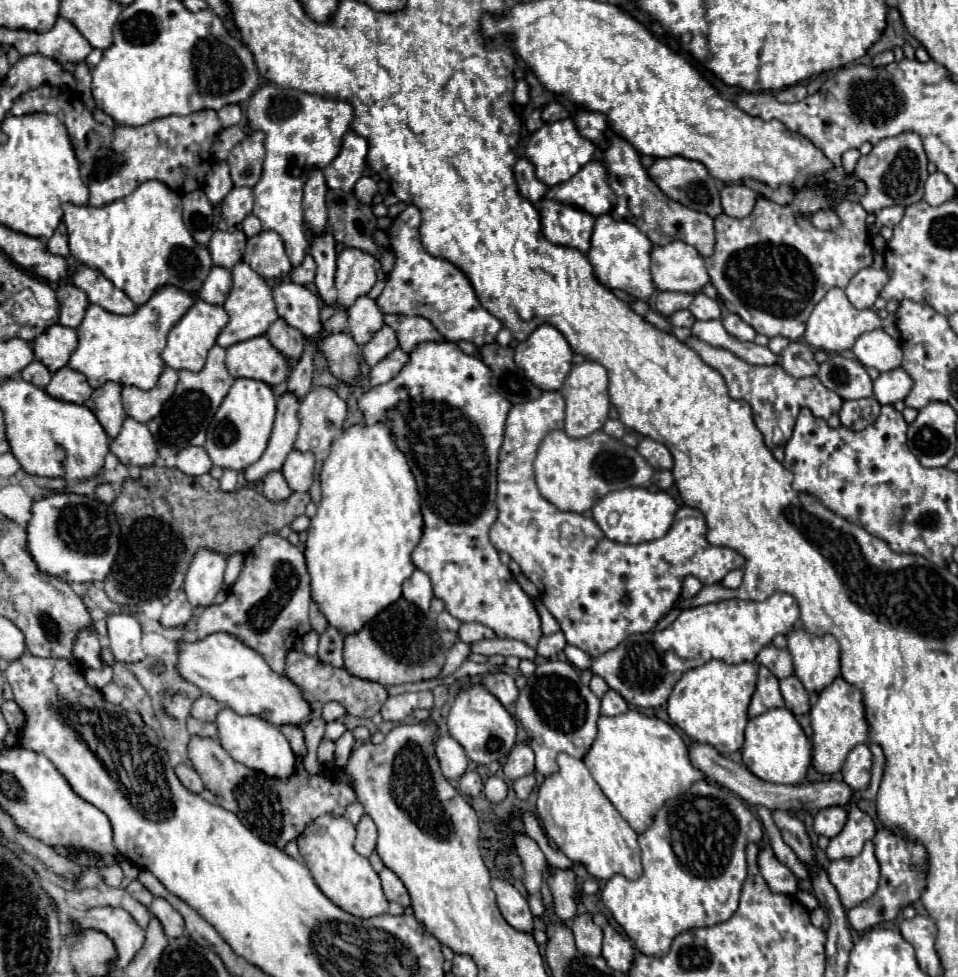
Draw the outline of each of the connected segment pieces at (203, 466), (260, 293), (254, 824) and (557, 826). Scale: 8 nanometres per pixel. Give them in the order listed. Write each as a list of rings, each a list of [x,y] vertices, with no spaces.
[[[188,446],[176,454],[176,468],[180,468],[188,476],[202,476],[208,474],[212,468],[210,456],[200,446]]]
[[[238,262],[238,266],[232,268],[232,278],[234,278],[232,292],[228,294],[228,298],[224,302],[224,310],[228,312],[230,322],[222,328],[222,332],[216,340],[216,344],[220,344],[222,348],[228,348],[242,340],[250,340],[254,336],[262,336],[268,330],[268,326],[274,320],[278,320],[274,298],[272,298],[272,288],[270,288],[270,284],[266,284],[264,278],[260,278],[246,262]]]
[[[192,736],[188,744],[188,756],[206,788],[218,798],[216,802],[222,808],[234,812],[240,822],[258,838],[278,846],[280,850],[290,840],[296,840],[300,832],[320,814],[344,814],[346,806],[356,802],[354,790],[348,784],[338,782],[328,768],[324,768],[322,774],[308,774],[302,764],[304,756],[300,754],[296,756],[296,770],[288,780],[268,778],[262,774],[262,782],[258,782],[260,774],[256,770],[250,770],[244,764],[232,760],[232,756],[214,738]]]
[[[558,754],[556,764],[558,772],[544,778],[536,800],[536,812],[546,836],[562,854],[582,864],[598,880],[608,880],[614,874],[624,874],[630,880],[638,878],[642,874],[638,834],[604,796],[582,760]]]

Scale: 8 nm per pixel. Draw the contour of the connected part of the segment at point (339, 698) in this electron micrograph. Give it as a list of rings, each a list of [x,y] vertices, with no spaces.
[[[290,650],[288,656],[286,656],[286,678],[290,678],[304,692],[306,698],[318,700],[322,704],[336,700],[352,716],[372,718],[382,708],[382,702],[386,702],[386,698],[388,698],[388,692],[382,684],[356,678],[344,668],[334,668],[334,672],[332,672],[330,664],[324,664],[316,656],[308,656],[308,654],[296,652],[296,650]]]

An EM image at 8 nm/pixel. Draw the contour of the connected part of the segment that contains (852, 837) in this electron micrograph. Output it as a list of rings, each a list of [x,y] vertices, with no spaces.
[[[852,806],[842,832],[838,836],[830,838],[830,844],[826,848],[826,856],[830,860],[854,858],[862,852],[864,842],[872,840],[874,834],[876,834],[876,826],[874,826],[872,818],[866,812],[862,812],[860,808]]]

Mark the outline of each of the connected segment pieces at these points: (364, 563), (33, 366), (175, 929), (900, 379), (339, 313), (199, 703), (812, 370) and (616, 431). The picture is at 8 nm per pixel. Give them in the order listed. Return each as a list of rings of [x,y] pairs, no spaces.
[[[384,422],[346,428],[342,436],[332,442],[330,456],[320,470],[320,484],[322,502],[316,516],[310,520],[304,552],[312,578],[312,598],[328,618],[328,624],[336,626],[342,634],[352,634],[402,596],[402,582],[410,578],[416,568],[410,556],[422,538],[420,496],[408,460],[396,448],[392,432]]]
[[[38,360],[30,362],[30,364],[20,372],[20,376],[22,376],[26,382],[32,382],[32,384],[38,386],[38,388],[44,388],[44,386],[50,382],[50,378],[52,378],[52,374],[46,370],[46,366],[44,366],[42,362],[38,362]]]
[[[154,898],[152,904],[148,906],[152,916],[156,916],[164,928],[164,934],[168,938],[178,938],[184,934],[184,918],[164,900],[164,898]]]
[[[902,368],[882,372],[874,380],[874,398],[880,404],[894,404],[898,400],[904,400],[910,394],[910,390],[912,390],[912,380]]]
[[[324,306],[322,310],[322,324],[326,328],[326,332],[340,332],[340,330],[348,330],[348,316],[346,316],[346,308],[344,306]]]
[[[202,694],[194,704],[192,704],[192,716],[198,718],[198,720],[204,720],[204,722],[214,722],[216,720],[216,714],[220,712],[220,704],[210,698],[208,694]]]
[[[790,342],[782,352],[780,352],[780,366],[794,378],[804,378],[804,376],[814,376],[818,372],[818,362],[812,356],[812,350],[802,344],[802,342]]]
[[[608,420],[602,430],[604,430],[606,434],[610,434],[612,438],[618,438],[618,440],[626,434],[626,426],[624,426],[620,420]]]

